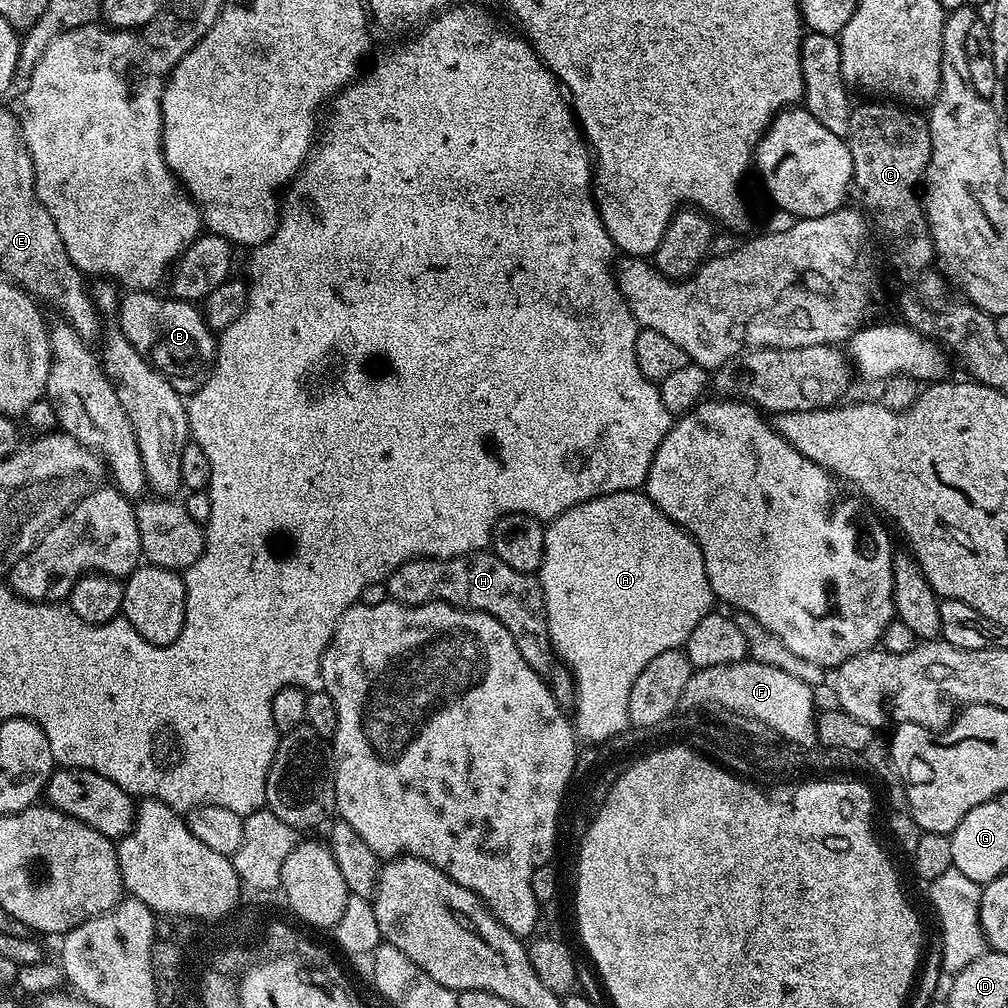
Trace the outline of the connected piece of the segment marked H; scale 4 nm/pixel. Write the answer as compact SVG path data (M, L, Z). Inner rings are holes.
M485 550L471 552L469 556L449 555L443 560L423 558L408 560L388 575L386 583L389 597L398 604L434 604L439 602L452 604L455 608L462 608L470 612L485 612L498 618L498 622L502 622L502 626L506 626L506 630L510 630L510 634L514 638L514 646L518 646L522 658L526 658L529 666L548 681L548 689L552 691L556 701L562 706L571 705L575 701L576 682L572 679L571 672L564 667L552 650L552 639L548 633L548 615L544 609L544 592L535 575L513 570L511 566L506 566L506 562L502 562L502 558L495 556L491 550Z

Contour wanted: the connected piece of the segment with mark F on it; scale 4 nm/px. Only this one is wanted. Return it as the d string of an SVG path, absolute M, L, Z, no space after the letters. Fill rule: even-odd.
M745 658L736 664L695 669L690 682L686 682L686 690L682 690L680 708L686 710L695 704L725 708L764 723L773 731L791 736L792 739L811 741L818 715L812 690L813 685L786 674L786 670L762 666L762 662Z

